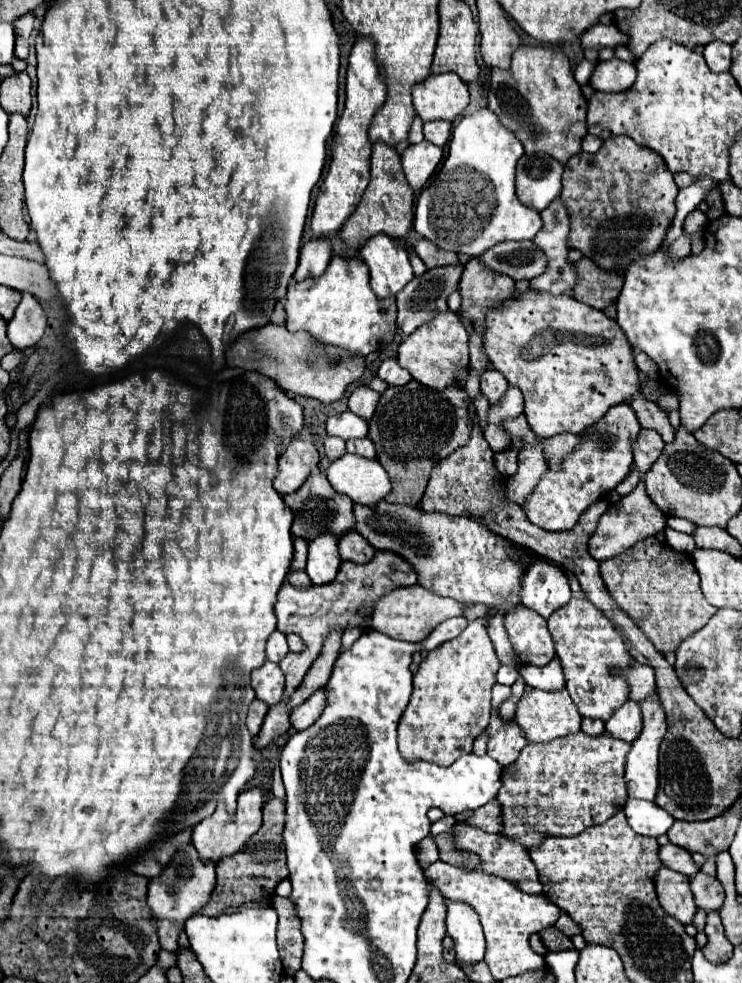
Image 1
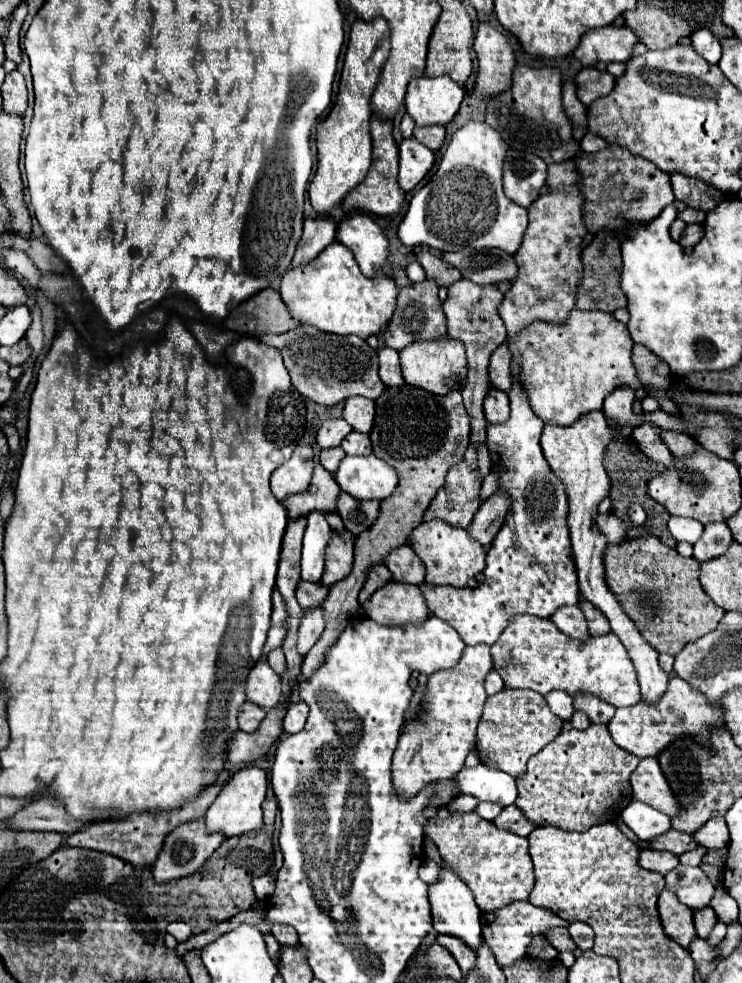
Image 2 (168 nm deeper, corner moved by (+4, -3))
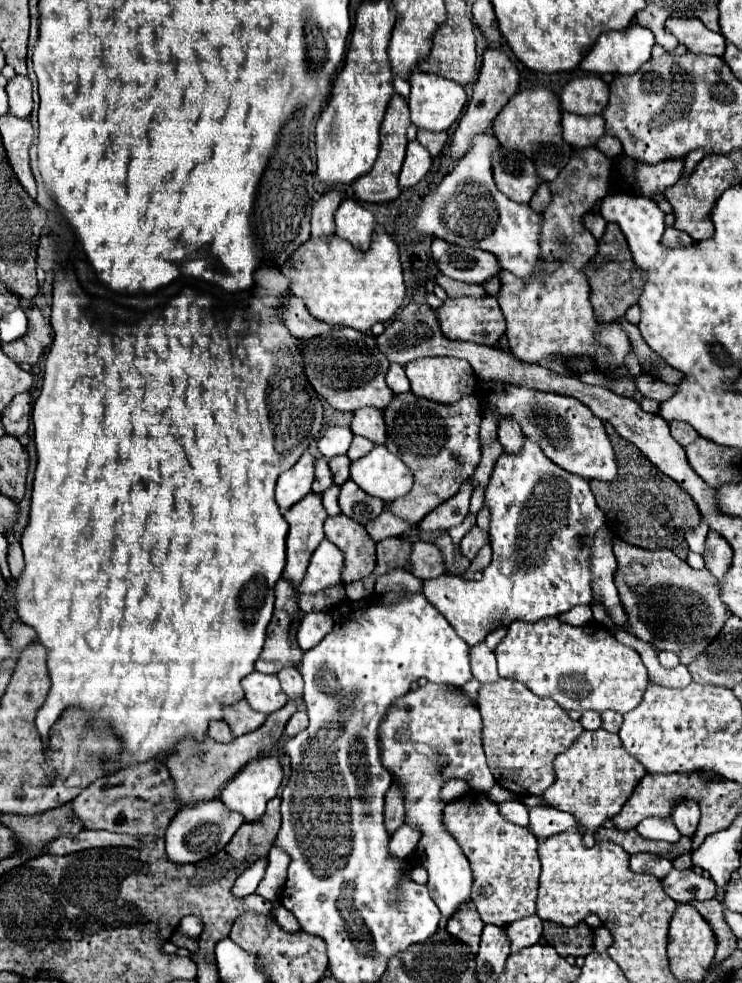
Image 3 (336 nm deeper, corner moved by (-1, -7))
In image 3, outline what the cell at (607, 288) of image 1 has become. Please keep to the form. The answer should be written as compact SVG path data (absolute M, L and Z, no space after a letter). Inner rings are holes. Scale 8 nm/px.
M616 223L606 225L604 237L598 241L596 255L584 267L584 275L590 285L590 301L592 301L596 319L604 323L622 317L626 309L638 301L638 297L642 295L644 283L646 283L646 273L642 273L642 269L634 265L630 247L626 245L626 237Z

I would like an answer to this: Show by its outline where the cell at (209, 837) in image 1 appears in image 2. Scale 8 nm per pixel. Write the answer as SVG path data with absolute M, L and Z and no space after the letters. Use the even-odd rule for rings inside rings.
M245 767L237 771L221 789L213 805L209 807L205 815L205 825L207 833L223 833L223 837L241 837L245 833L257 831L263 825L263 813L261 813L261 803L265 799L267 791L267 777L265 771L259 767Z

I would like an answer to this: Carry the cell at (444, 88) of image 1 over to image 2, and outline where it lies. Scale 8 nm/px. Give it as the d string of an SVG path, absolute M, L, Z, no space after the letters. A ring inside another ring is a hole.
M417 77L407 87L407 113L417 125L447 125L463 101L463 87L451 77Z

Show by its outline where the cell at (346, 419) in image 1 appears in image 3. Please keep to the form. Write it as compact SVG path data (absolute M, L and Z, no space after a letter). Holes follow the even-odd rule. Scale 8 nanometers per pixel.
M328 427L318 439L318 449L326 459L344 455L352 443L354 433L348 427Z

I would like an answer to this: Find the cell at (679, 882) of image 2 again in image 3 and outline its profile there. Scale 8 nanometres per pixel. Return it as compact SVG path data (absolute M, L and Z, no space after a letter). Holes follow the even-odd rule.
M672 869L660 883L664 893L670 895L676 903L688 903L694 899L706 901L716 895L714 881L696 875L692 869L686 869L686 871Z

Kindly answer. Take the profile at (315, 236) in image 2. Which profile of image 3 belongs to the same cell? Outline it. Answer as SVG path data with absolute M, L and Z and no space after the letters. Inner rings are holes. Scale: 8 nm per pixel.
M340 189L326 191L312 209L312 237L334 235L334 211L342 201Z

